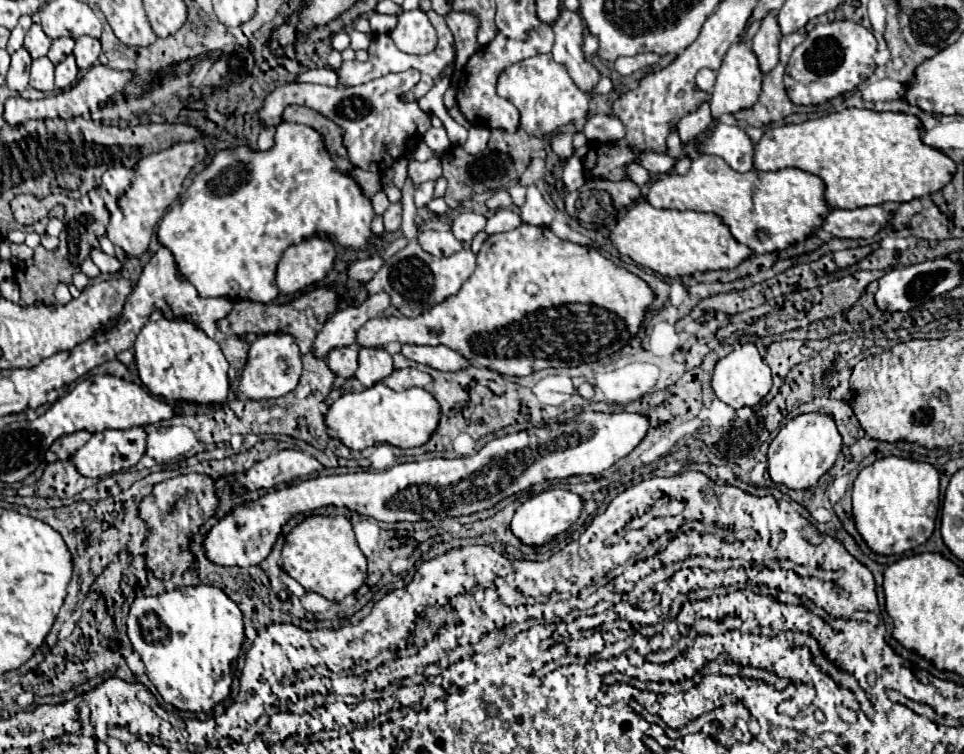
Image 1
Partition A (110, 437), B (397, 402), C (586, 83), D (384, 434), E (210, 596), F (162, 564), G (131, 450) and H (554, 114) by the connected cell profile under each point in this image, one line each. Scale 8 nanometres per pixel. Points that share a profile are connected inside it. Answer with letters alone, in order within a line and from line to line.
A G
B D
C
E
F
H

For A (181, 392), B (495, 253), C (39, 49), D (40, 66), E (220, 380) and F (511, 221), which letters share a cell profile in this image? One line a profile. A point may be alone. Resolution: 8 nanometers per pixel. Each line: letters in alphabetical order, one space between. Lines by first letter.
A E
B
C
D
F

